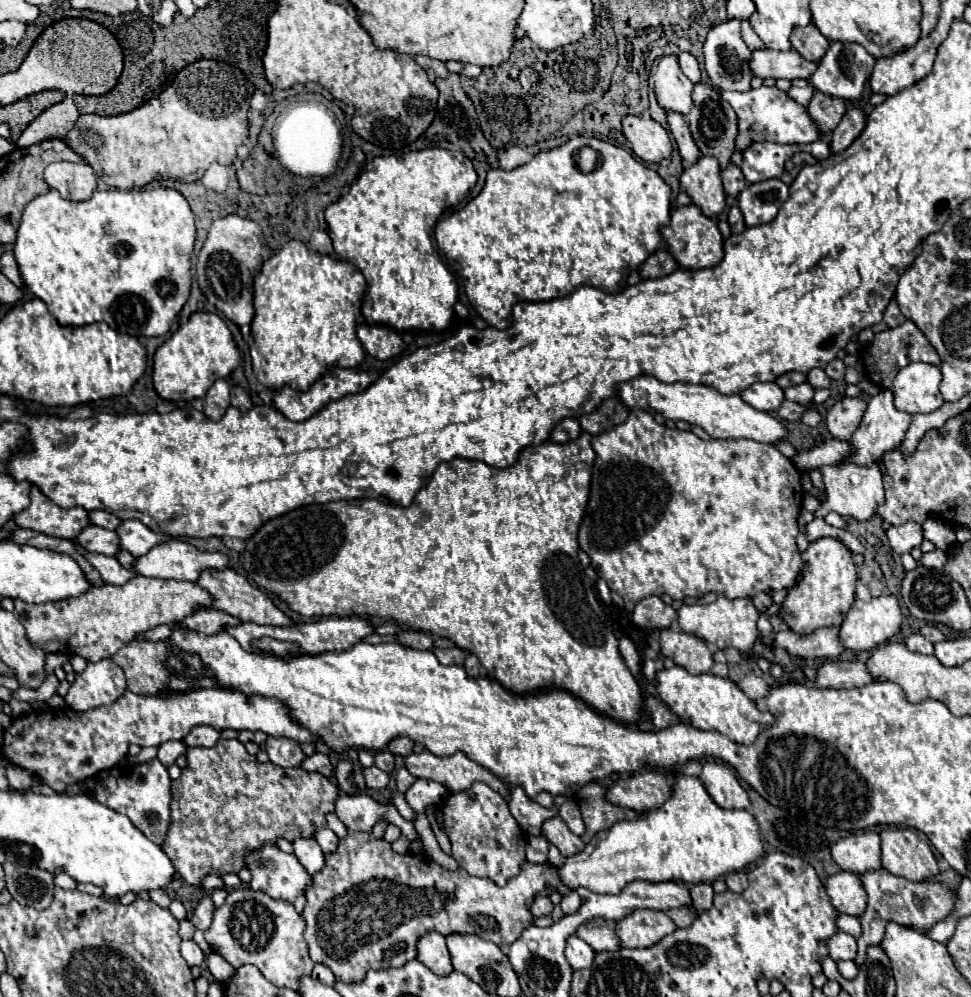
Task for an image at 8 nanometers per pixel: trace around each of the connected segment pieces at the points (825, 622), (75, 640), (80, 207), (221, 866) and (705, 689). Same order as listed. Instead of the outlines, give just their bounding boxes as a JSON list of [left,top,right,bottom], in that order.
[[779,538,857,634],[15,574,213,662],[15,188,195,336],[161,738,339,888],[655,666,773,744]]

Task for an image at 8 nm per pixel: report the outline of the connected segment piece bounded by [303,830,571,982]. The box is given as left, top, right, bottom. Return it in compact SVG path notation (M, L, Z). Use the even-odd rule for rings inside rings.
M349 830L347 838L339 840L337 852L325 856L325 868L313 874L313 884L305 892L305 942L309 946L311 960L331 968L337 980L363 980L369 970L399 968L409 960L415 960L417 940L429 932L439 932L443 936L475 934L483 940L495 942L497 946L509 946L525 928L529 928L529 924L533 924L533 900L537 896L549 896L553 888L561 894L571 890L559 880L557 870L551 864L525 862L521 872L499 888L489 878L477 878L465 870L445 870L437 862L429 858L425 860L421 854L395 854L389 842L375 840L369 832Z

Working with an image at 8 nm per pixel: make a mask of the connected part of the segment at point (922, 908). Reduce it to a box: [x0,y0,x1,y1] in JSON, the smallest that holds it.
[855,870,955,966]

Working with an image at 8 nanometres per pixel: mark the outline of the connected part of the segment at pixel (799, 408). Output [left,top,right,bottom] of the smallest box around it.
[777,400,807,422]

